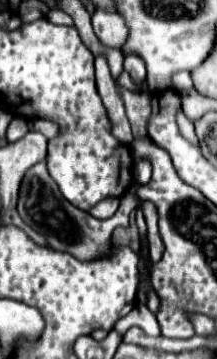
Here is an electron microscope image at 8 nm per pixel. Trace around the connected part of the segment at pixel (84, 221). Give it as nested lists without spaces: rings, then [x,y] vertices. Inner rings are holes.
[[[45,161],[33,165],[31,169],[25,171],[23,179],[21,179],[21,187],[19,187],[19,203],[17,203],[17,211],[21,215],[21,219],[31,225],[35,231],[39,231],[47,241],[51,249],[57,251],[67,251],[71,255],[75,255],[81,261],[89,261],[89,259],[97,259],[109,253],[111,247],[111,231],[117,225],[127,225],[129,221],[129,213],[137,207],[137,197],[133,193],[125,193],[121,197],[121,205],[117,209],[117,213],[105,221],[99,221],[95,217],[91,217],[87,211],[81,211],[77,207],[73,207],[59,191],[57,183],[51,179]]]

